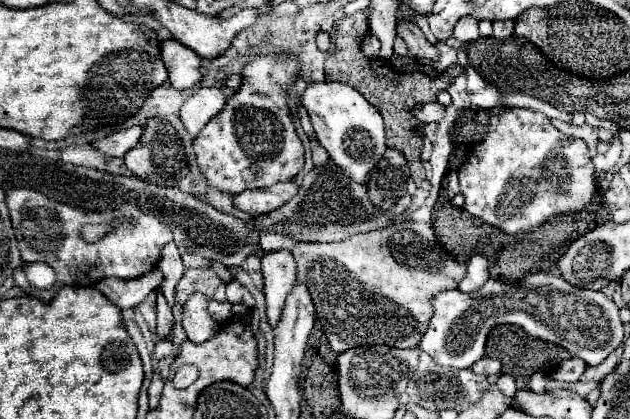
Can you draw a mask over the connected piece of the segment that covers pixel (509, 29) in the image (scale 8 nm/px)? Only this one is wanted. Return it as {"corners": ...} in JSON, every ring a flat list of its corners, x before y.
{"corners":[[497,20,493,22,493,30,495,30,495,38,503,40,503,38,509,38,513,34,513,20]]}

